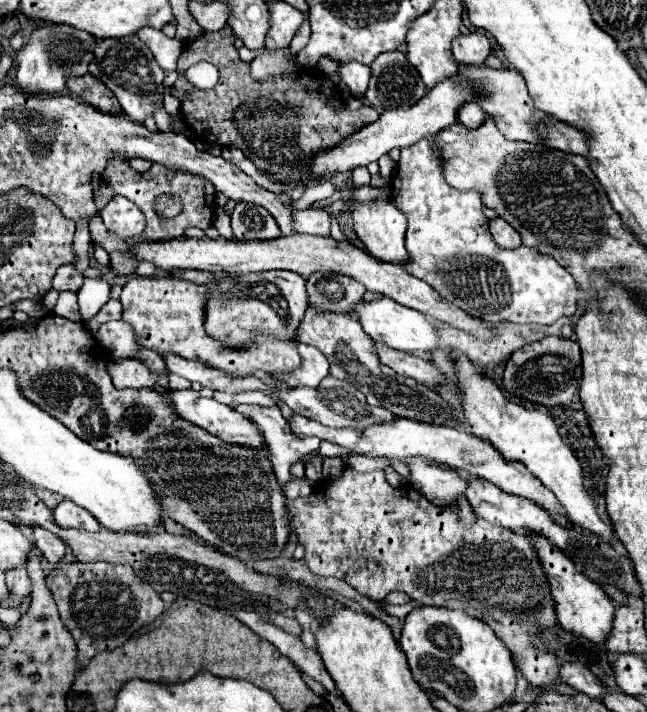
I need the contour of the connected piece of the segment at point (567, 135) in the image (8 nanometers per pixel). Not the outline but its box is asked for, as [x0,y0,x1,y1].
[458,66,588,156]

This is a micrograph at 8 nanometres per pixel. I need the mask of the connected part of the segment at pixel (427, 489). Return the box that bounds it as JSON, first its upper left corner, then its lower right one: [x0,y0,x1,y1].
[408,458,468,506]

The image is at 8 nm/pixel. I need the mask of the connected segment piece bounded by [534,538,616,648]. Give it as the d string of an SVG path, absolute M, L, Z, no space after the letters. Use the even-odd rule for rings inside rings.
M536 538L534 546L536 546L536 552L546 570L548 582L550 582L550 590L552 590L552 598L556 604L556 616L558 616L560 626L566 632L586 638L586 640L594 642L596 646L604 648L604 642L608 640L608 634L610 634L612 622L614 622L614 612L616 612L612 600L604 594L604 590L600 586L596 586L590 578L580 574L576 570L576 566L572 564L572 560L568 556L564 556L560 550L556 550L556 546L546 542L544 538Z

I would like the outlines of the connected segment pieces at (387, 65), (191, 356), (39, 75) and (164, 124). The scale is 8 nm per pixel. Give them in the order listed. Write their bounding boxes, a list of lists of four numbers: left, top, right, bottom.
[[366,50,426,112],[124,276,302,376],[16,22,96,94],[154,108,174,132]]

